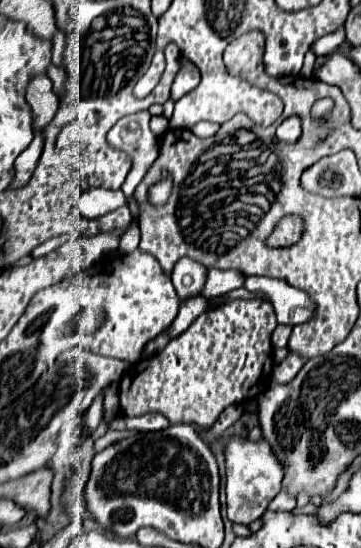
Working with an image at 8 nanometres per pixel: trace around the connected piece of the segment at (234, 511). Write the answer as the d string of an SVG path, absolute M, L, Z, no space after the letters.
M233 435L225 445L225 493L227 493L227 517L231 523L249 525L267 511L271 499L281 491L285 475L283 463L273 453L265 439L249 441L247 437Z

